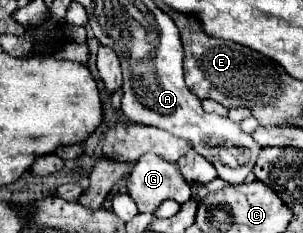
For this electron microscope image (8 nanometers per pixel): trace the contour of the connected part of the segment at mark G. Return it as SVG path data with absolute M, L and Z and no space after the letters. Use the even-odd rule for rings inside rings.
M145 154L135 162L127 178L127 192L139 212L155 212L167 198L175 202L187 202L191 198L191 186L179 172L179 166L157 154Z

